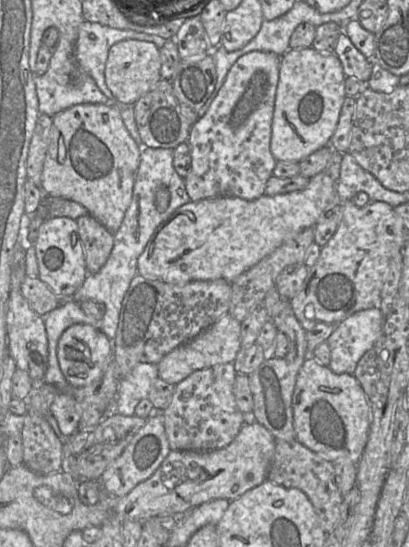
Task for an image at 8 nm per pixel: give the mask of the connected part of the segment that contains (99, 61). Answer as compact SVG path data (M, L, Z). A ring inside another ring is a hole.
M84 20L78 30L78 38L75 46L75 58L82 70L91 76L99 90L109 98L109 103L117 106L118 109L129 108L134 105L126 105L116 102L113 94L105 82L105 65L109 49L117 42L136 39L154 43L159 49L162 48L166 39L149 35L134 30L123 30L111 28L99 23Z

